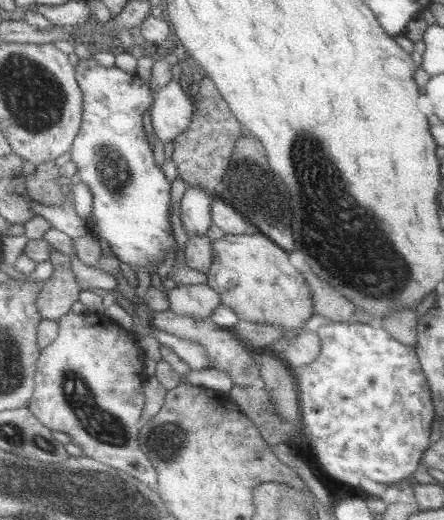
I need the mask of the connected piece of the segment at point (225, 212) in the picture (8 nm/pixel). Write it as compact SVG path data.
M218 198L213 204L214 223L226 234L238 236L246 234L258 234L258 226L252 225L252 221L235 206L232 206L226 199Z

